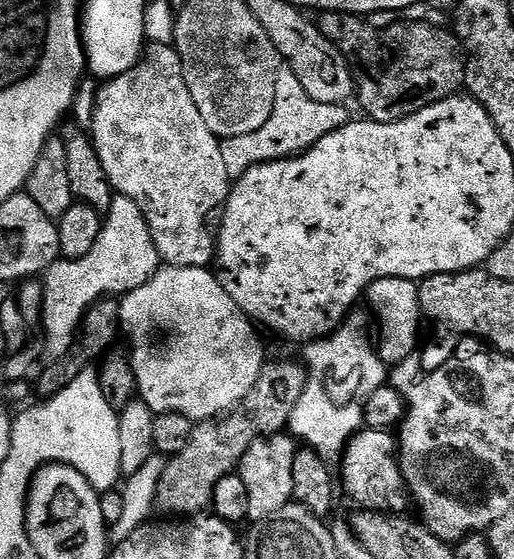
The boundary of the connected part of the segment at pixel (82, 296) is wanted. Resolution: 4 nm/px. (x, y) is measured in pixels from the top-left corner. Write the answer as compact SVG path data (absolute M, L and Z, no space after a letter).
M111 196L110 210L105 210L100 239L84 259L67 261L59 259L46 270L44 280L41 282L43 289L43 305L41 310L40 328L42 327L42 345L40 344L40 357L43 362L49 363L60 359L72 347L74 338L82 328L82 320L86 312L98 301L117 298L136 291L136 287L144 287L148 279L160 268L160 258L156 251L156 243L152 239L152 231L144 219L144 211L130 197Z

